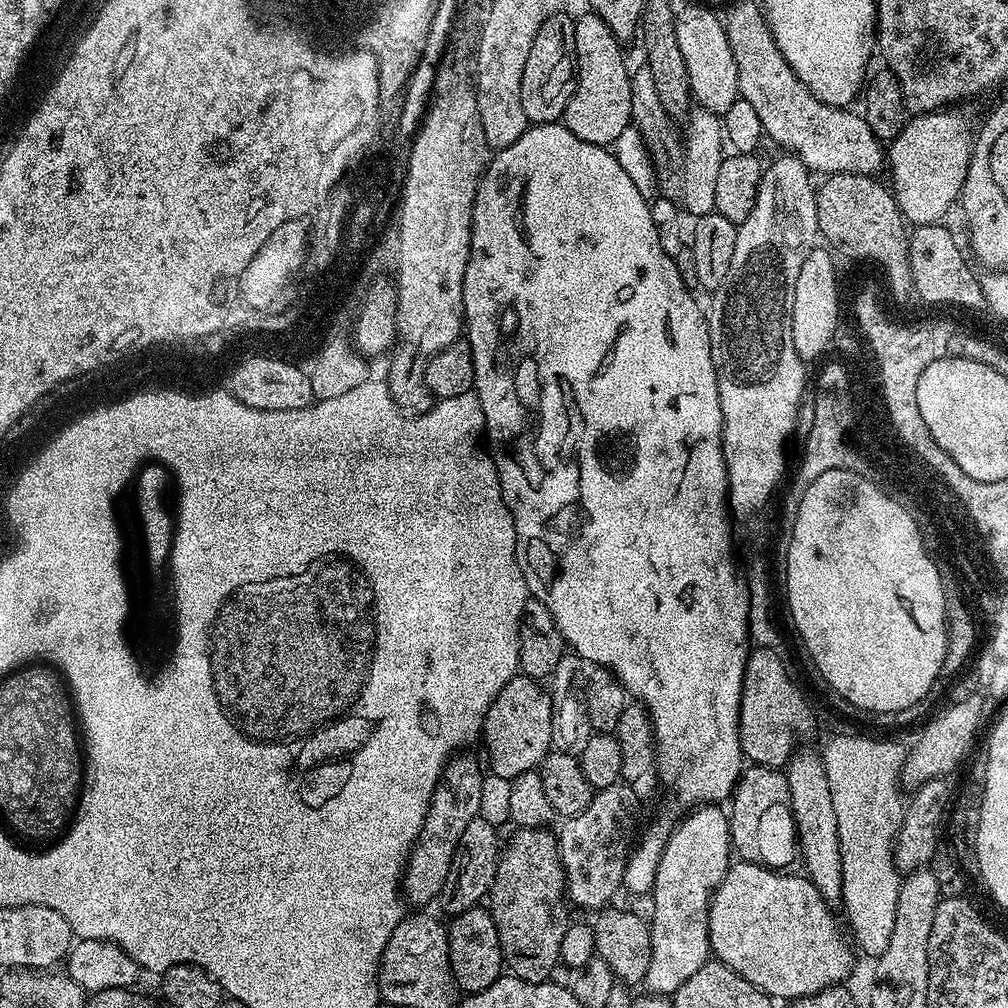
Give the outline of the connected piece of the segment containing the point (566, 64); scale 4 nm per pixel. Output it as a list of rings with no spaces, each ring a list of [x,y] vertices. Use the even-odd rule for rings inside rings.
[[[560,12],[557,16],[549,15],[541,24],[538,34],[534,34],[534,42],[530,46],[530,54],[526,54],[526,66],[522,66],[522,110],[526,114],[529,125],[555,124],[563,117],[566,106],[576,89],[576,49],[573,48],[575,19]]]

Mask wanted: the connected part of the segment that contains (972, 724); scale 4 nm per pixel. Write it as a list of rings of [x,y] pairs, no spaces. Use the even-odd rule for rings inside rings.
[[[979,701],[963,707],[957,707],[952,702],[947,705],[945,712],[938,714],[936,712],[920,728],[925,727],[921,730],[920,737],[913,742],[912,748],[910,744],[907,749],[902,773],[903,783],[919,786],[925,784],[927,780],[939,780],[947,777],[949,775],[947,772],[954,771],[967,758],[968,751],[971,750],[972,743],[976,740],[976,731],[979,730],[980,722],[982,722],[982,715],[978,712],[979,709]]]

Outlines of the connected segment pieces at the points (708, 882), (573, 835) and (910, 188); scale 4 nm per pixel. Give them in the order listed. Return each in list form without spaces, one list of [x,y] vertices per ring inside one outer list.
[[[706,804],[697,807],[677,828],[671,831],[668,844],[664,847],[664,853],[658,864],[658,874],[654,880],[654,886],[650,893],[652,900],[652,916],[650,915],[650,927],[652,930],[652,953],[650,954],[650,966],[646,969],[646,978],[643,987],[649,993],[657,996],[671,997],[672,993],[690,978],[710,958],[708,946],[708,903],[712,900],[722,878],[730,867],[728,852],[733,851],[732,830],[730,816],[723,807],[716,804]]]
[[[617,782],[599,789],[586,810],[577,816],[567,817],[561,823],[564,825],[558,828],[560,857],[564,863],[566,896],[573,905],[576,903],[580,908],[600,910],[611,905],[612,895],[621,891],[624,871],[637,835],[636,804],[638,798],[631,786]]]
[[[941,110],[916,114],[904,125],[896,140],[891,141],[886,148],[886,164],[892,167],[891,191],[896,198],[905,221],[909,225],[939,224],[945,218],[948,207],[957,203],[958,197],[964,191],[964,179],[968,173],[968,163],[972,157],[973,133],[968,133],[968,124],[958,110]]]

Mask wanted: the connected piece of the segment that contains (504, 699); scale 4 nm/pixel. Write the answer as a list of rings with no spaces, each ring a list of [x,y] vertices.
[[[517,674],[507,680],[484,715],[482,741],[488,747],[488,764],[491,775],[512,781],[516,776],[532,769],[539,769],[552,748],[552,697],[531,676]]]

